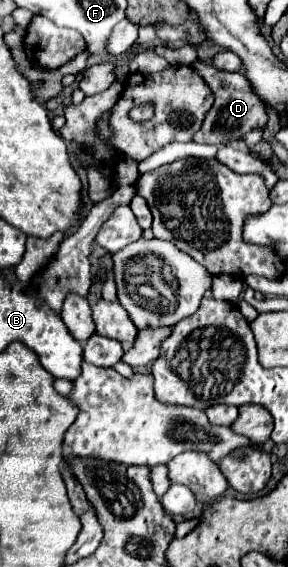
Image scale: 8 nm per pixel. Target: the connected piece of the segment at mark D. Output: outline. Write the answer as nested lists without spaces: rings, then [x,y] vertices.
[[[196,61],[192,67],[208,83],[208,87],[214,91],[214,97],[216,97],[212,109],[208,111],[208,117],[204,119],[200,131],[194,137],[196,143],[212,143],[212,145],[234,143],[234,141],[240,141],[244,137],[244,133],[266,125],[266,121],[268,121],[266,105],[252,91],[252,85],[248,83],[248,79],[242,79],[242,73],[226,73],[226,71],[214,69],[202,61]]]

